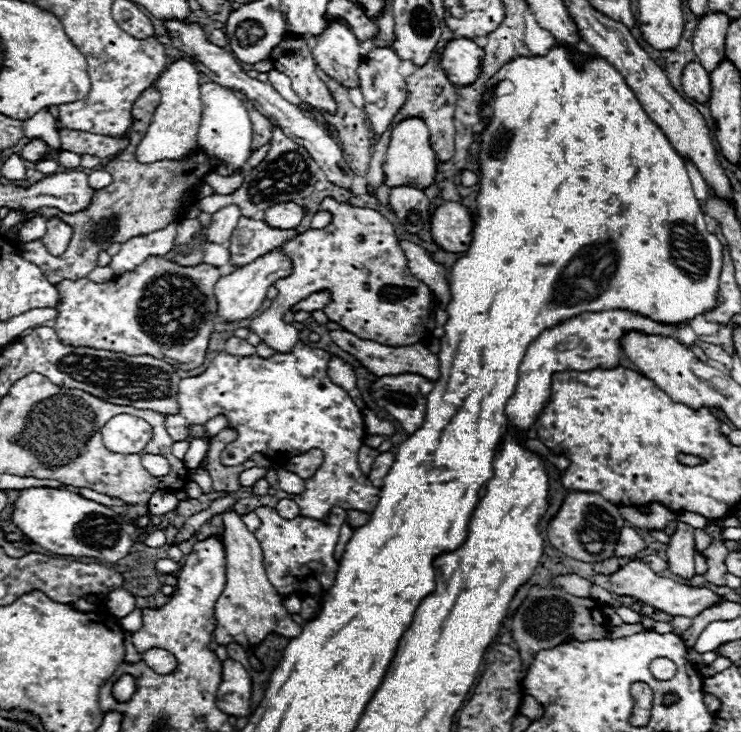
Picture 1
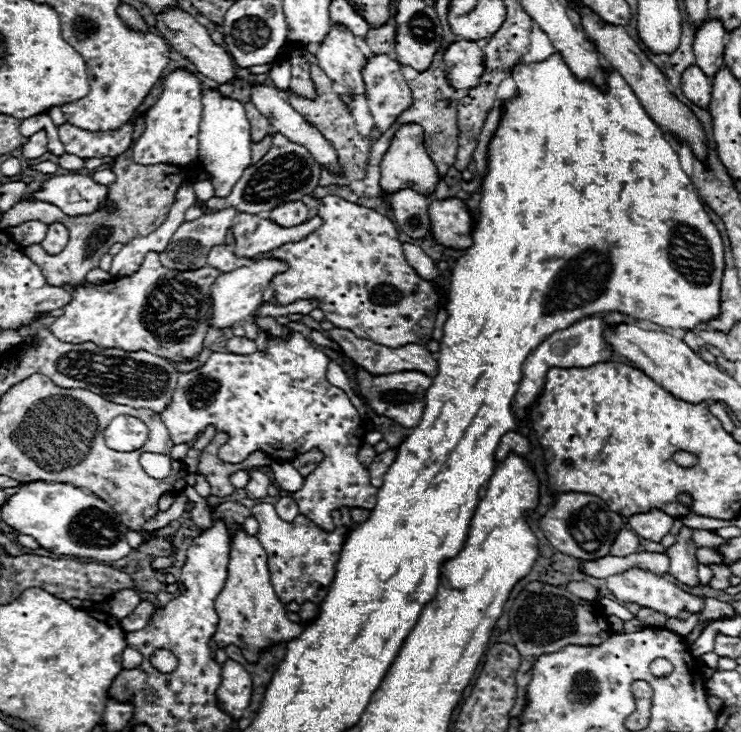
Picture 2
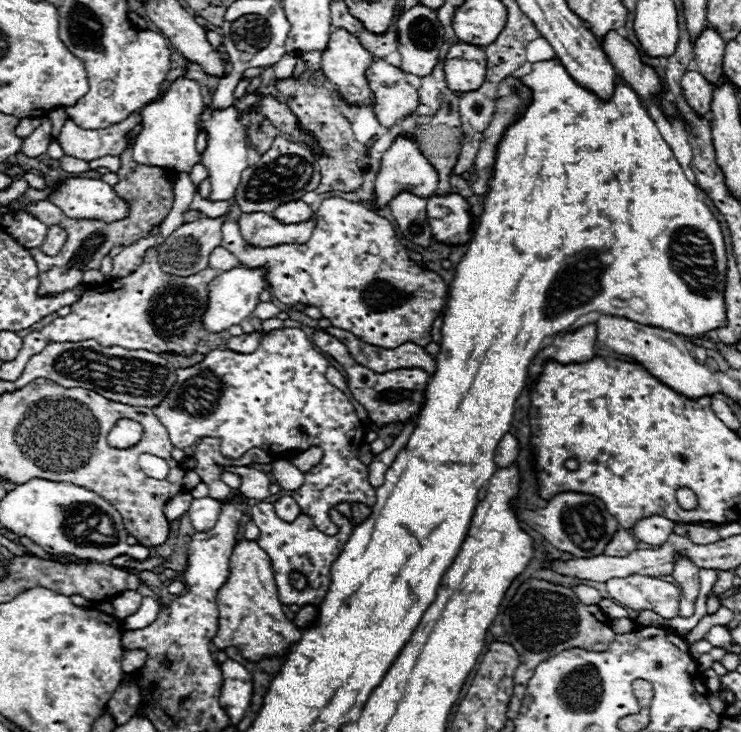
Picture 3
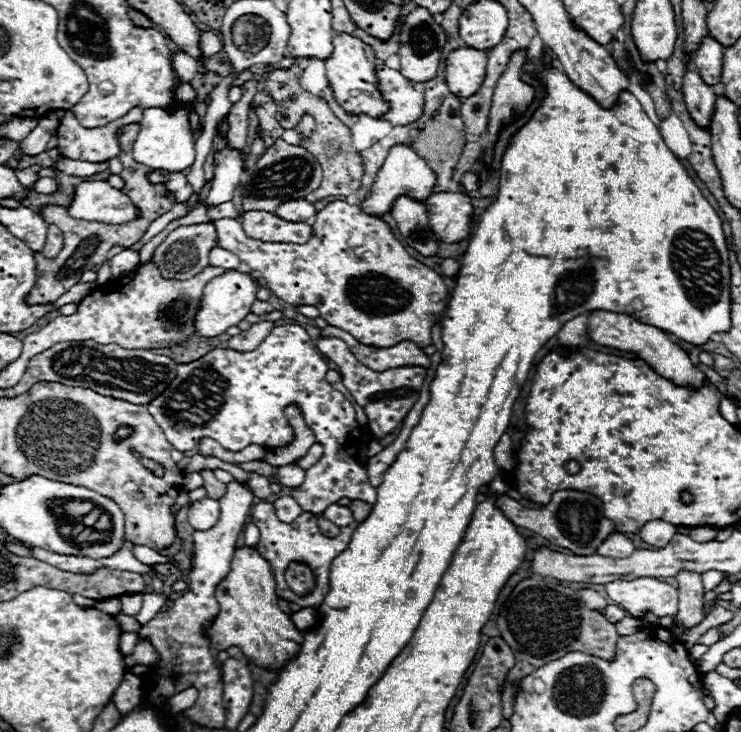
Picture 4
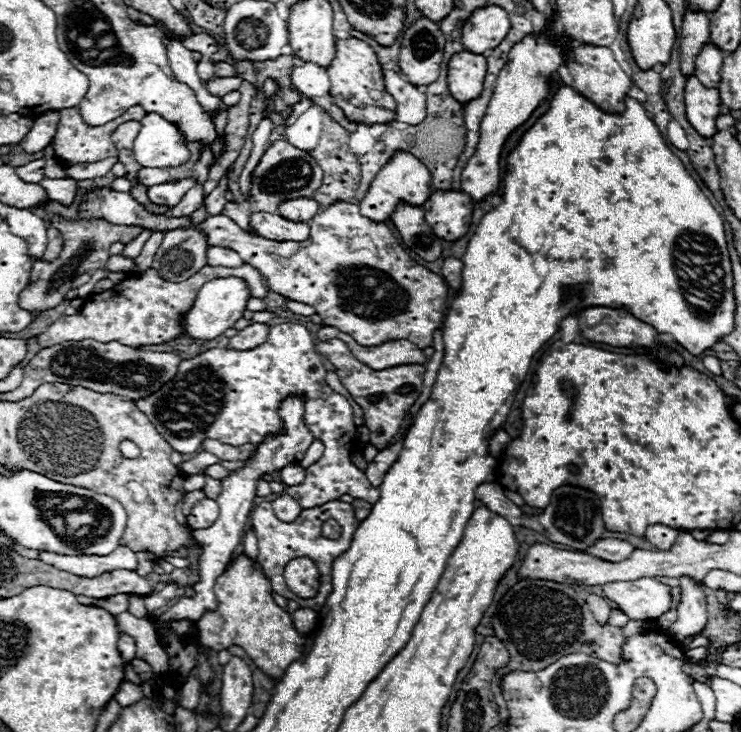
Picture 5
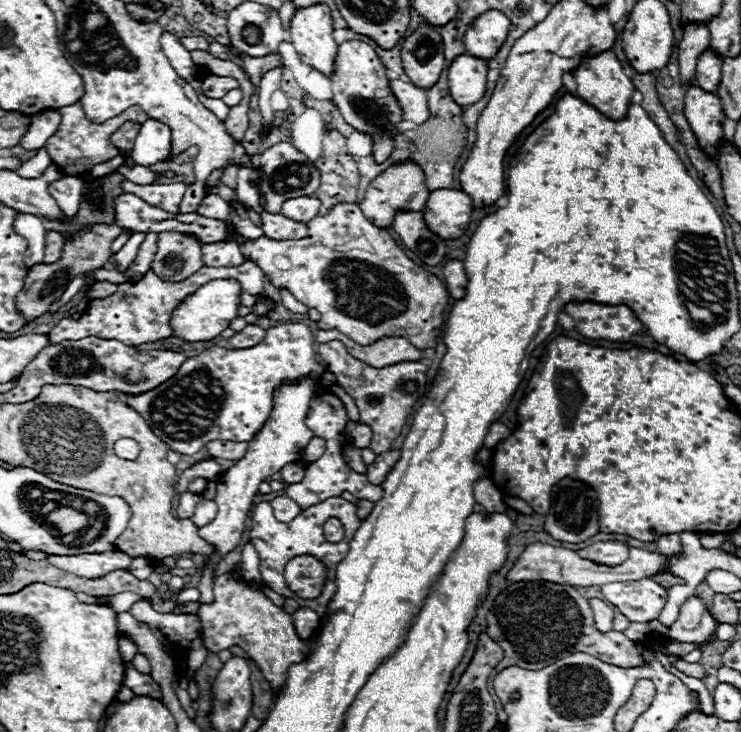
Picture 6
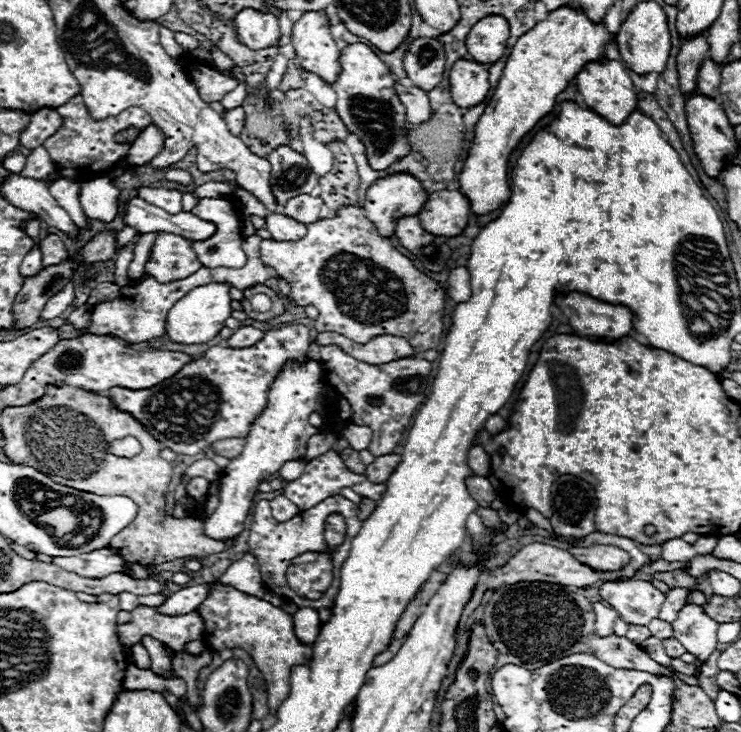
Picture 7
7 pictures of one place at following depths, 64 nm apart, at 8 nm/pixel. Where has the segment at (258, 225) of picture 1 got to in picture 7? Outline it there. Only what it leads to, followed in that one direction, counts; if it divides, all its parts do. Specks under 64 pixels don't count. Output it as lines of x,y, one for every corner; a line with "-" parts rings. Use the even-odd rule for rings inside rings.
272,212
266,216
266,230
272,234
272,240
278,240
278,242
300,240
306,236
306,224
296,222
294,218
288,218
278,212

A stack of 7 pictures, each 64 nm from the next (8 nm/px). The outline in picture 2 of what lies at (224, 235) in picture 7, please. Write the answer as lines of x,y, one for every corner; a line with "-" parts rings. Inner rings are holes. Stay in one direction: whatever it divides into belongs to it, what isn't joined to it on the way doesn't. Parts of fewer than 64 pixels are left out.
218,88
204,90
202,94
204,112
200,122
200,162
208,174
212,174
214,194
228,196
232,186
238,182
242,172
250,166
250,120
244,104
234,98
224,98
-
214,246
208,254
208,266
218,268
220,272
230,272
236,268
236,256
226,246

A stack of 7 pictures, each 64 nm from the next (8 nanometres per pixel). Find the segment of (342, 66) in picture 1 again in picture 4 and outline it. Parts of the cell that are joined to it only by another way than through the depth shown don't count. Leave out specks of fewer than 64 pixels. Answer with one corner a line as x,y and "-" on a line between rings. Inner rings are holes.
336,34
334,36
334,52
324,60
326,64
326,76
330,82
330,88
334,92
336,102
350,114
370,114
374,118
380,118
388,110
388,104
382,100
380,92
376,90
376,56
370,46
366,46
362,40
358,40
352,34

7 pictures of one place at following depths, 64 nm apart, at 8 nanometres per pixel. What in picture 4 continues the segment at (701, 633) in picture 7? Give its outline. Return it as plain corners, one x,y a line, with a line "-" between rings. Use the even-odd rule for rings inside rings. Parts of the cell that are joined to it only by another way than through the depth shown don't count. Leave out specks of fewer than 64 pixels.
680,570
676,574
678,580
678,614
676,620
684,624
684,628
692,628
696,626
702,618
704,618
704,590
702,590
702,582
700,582
700,574
698,572
690,572
690,570

